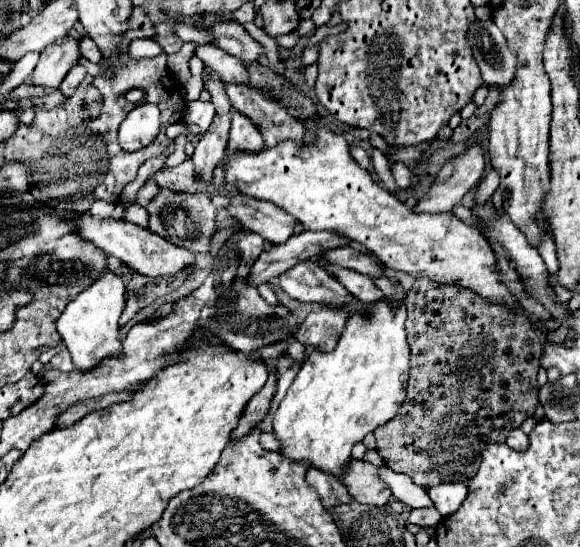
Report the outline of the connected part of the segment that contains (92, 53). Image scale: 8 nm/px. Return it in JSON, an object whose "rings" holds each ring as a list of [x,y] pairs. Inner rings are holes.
{"rings":[[[80,37],[80,53],[82,53],[82,57],[86,57],[92,63],[98,63],[102,57],[100,49],[96,47],[96,43],[90,37]]]}

